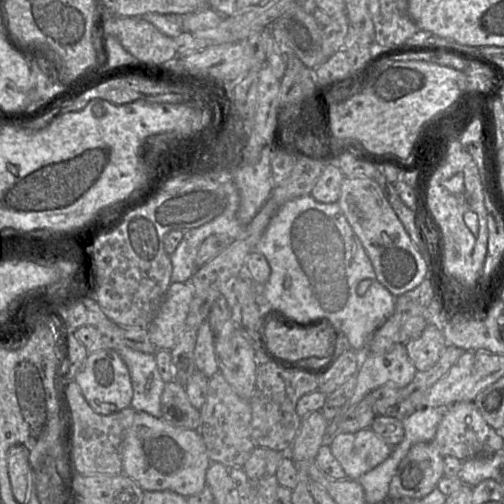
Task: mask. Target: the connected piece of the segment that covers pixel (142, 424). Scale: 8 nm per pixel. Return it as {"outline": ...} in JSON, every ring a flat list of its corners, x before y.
{"outline":[[135,412,133,422,121,445,123,474,133,479,144,491,169,490,189,497,201,492,206,486,206,472,211,464,206,445,197,430,172,426,147,412]]}

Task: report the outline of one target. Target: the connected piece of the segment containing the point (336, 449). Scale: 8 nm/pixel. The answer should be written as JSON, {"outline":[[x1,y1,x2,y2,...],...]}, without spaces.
{"outline":[[370,428,355,433,337,433,325,443,343,467,346,479,358,480,383,463,392,453,391,446]]}

